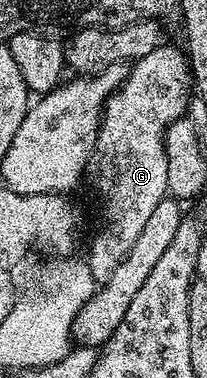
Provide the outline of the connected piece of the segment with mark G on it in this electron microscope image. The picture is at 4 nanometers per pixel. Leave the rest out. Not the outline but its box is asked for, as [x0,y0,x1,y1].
[87,44,191,279]

